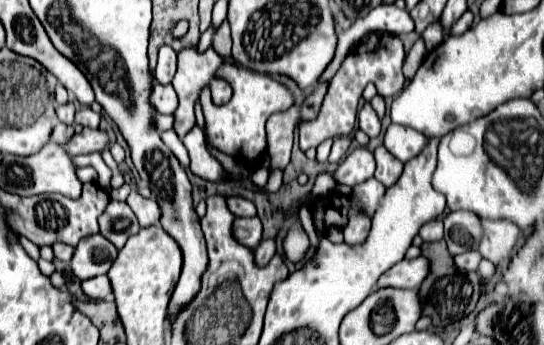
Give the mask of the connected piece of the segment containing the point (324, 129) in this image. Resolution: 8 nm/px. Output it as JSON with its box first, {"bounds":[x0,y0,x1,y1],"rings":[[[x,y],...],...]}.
{"bounds":[300,33,404,151],"rings":[[[372,33],[372,35],[364,37],[358,43],[358,53],[348,53],[342,67],[330,81],[328,93],[324,97],[318,117],[314,121],[306,121],[300,125],[300,149],[302,151],[308,151],[310,147],[318,147],[324,139],[344,137],[354,131],[358,101],[360,101],[364,87],[370,81],[376,83],[376,89],[382,97],[392,97],[402,91],[402,87],[404,87],[404,75],[402,75],[404,45],[392,33],[386,33],[386,39],[378,39],[378,37],[382,37],[382,33]]]}

